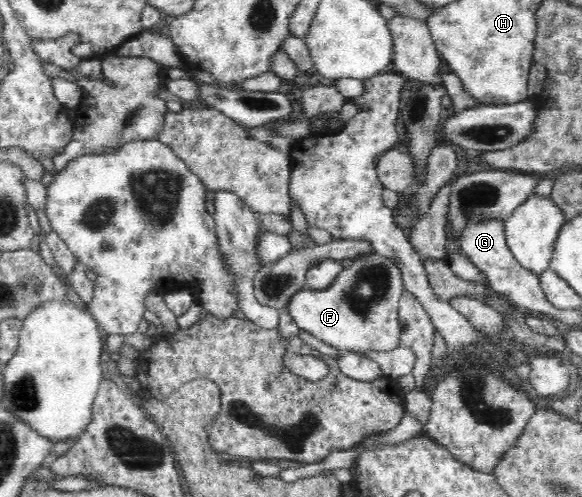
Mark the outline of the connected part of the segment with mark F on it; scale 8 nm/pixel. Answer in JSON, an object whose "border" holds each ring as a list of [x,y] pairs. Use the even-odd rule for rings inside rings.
{"border":[[[378,253],[358,256],[358,259],[353,261],[354,263],[348,269],[344,268],[328,287],[319,290],[302,289],[296,295],[292,295],[285,308],[300,330],[309,332],[332,347],[356,353],[368,350],[394,350],[401,345],[398,310],[400,299],[405,291],[399,266],[394,259],[386,259]]]}

